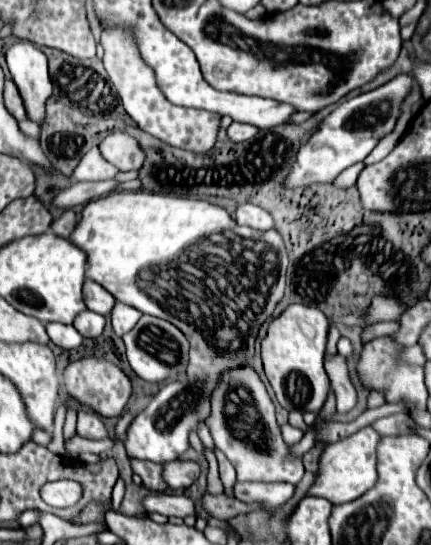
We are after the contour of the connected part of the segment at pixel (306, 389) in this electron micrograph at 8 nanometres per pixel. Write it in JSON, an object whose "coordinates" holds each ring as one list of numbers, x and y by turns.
{"coordinates":[[290,304,276,320,270,322,268,334,262,340,262,362,268,382,274,388,276,400,288,412,320,412,330,380,324,370,324,352,328,340,330,320,318,308,304,304]]}

